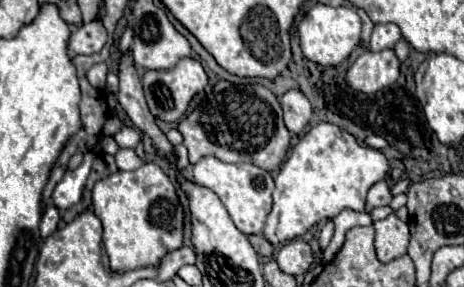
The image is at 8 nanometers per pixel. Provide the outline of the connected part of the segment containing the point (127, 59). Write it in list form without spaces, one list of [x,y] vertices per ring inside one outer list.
[[[131,50],[121,54],[121,58],[119,58],[119,94],[117,94],[117,102],[123,106],[123,110],[131,118],[131,122],[143,134],[151,136],[151,140],[157,148],[157,154],[173,156],[171,142],[157,128],[155,118],[147,108],[143,88],[141,88],[141,78],[139,78],[135,66],[133,66],[133,52]]]

